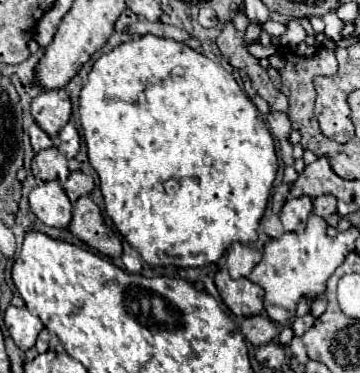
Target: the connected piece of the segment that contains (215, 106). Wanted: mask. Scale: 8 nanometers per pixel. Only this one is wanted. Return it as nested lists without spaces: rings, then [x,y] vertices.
[[[154,35],[136,37],[134,41],[122,43],[108,55],[102,55],[94,63],[86,79],[86,85],[82,87],[82,93],[80,93],[80,123],[84,129],[90,165],[96,169],[100,177],[100,189],[102,189],[106,214],[112,219],[120,235],[142,255],[148,267],[166,267],[166,265],[204,267],[220,259],[220,255],[232,243],[236,241],[254,243],[258,239],[256,229],[266,211],[270,189],[276,179],[276,169],[278,169],[276,149],[274,149],[274,140],[266,127],[264,117],[260,115],[256,105],[248,99],[248,95],[240,89],[232,73],[228,73],[220,63],[214,63],[206,55],[200,55],[188,45],[172,41],[172,39],[160,39]]]

